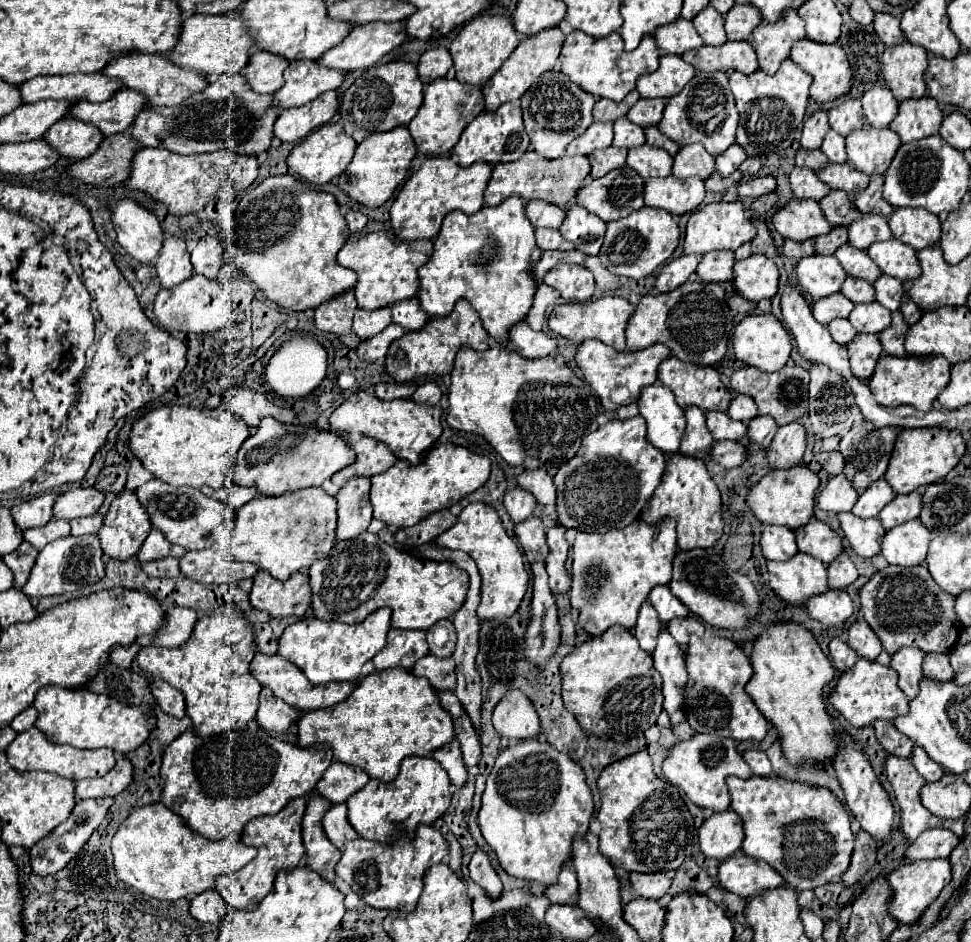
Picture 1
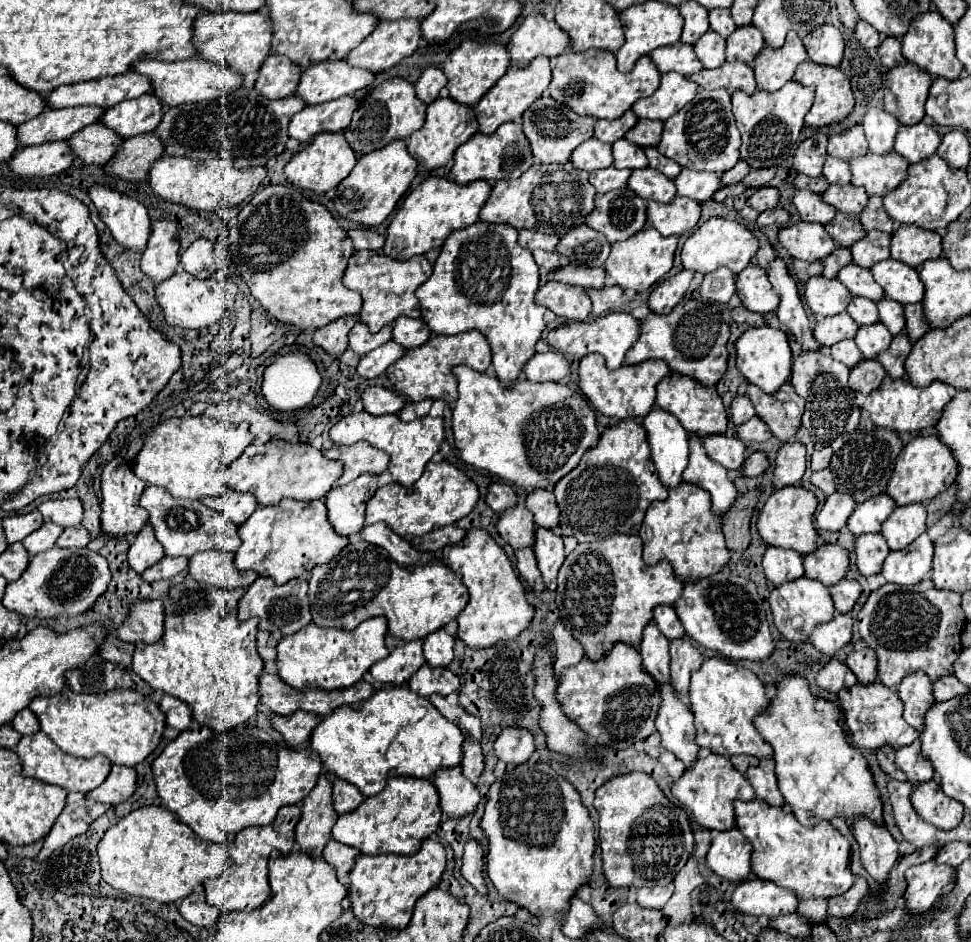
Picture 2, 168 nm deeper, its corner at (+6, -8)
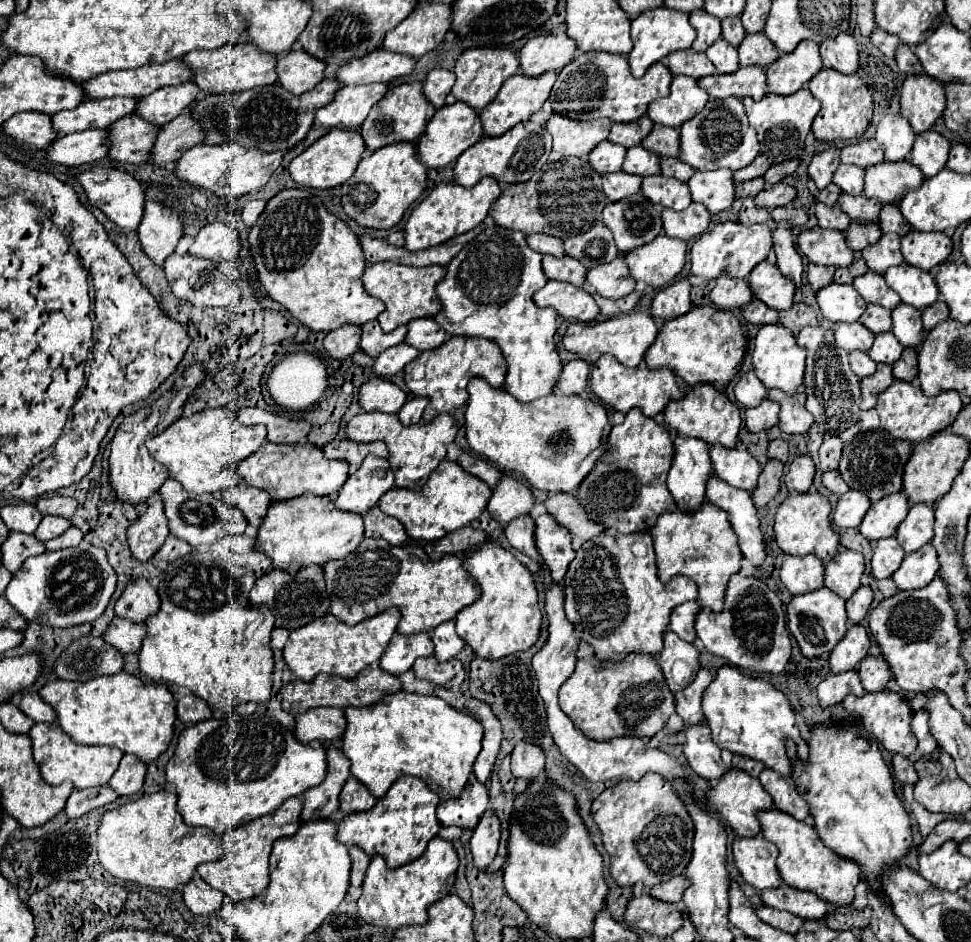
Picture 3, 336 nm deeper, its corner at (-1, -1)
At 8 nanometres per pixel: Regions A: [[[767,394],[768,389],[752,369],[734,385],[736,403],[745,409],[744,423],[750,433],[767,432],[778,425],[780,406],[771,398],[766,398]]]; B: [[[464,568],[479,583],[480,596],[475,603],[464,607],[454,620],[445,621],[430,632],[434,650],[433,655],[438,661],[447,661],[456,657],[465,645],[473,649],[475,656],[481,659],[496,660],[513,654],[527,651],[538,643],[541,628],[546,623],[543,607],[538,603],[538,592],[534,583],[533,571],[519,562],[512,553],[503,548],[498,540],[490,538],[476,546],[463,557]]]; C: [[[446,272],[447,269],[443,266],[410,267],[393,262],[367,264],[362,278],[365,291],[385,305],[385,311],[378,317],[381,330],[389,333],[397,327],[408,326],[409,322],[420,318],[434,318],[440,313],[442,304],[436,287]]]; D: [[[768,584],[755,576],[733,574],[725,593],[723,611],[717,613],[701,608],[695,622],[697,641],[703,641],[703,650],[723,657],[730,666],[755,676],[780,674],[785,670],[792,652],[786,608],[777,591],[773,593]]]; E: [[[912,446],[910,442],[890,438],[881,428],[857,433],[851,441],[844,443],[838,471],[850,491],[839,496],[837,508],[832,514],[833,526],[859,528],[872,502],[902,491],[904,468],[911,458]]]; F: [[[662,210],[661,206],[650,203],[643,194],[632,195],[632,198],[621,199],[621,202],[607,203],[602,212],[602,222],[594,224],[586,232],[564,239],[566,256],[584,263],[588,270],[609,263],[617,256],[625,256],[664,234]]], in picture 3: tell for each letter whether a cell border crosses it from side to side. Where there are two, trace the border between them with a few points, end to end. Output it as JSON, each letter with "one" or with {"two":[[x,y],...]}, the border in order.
{"A":{"two":[[766,398],[763,398],[755,406],[745,409]]},"B":{"two":[[454,620],[456,634],[466,644]]},"C":"one","D":"one","E":{"two":[[850,489],[861,490],[872,501]]},"F":{"two":[[601,222],[612,234],[618,255]]}}

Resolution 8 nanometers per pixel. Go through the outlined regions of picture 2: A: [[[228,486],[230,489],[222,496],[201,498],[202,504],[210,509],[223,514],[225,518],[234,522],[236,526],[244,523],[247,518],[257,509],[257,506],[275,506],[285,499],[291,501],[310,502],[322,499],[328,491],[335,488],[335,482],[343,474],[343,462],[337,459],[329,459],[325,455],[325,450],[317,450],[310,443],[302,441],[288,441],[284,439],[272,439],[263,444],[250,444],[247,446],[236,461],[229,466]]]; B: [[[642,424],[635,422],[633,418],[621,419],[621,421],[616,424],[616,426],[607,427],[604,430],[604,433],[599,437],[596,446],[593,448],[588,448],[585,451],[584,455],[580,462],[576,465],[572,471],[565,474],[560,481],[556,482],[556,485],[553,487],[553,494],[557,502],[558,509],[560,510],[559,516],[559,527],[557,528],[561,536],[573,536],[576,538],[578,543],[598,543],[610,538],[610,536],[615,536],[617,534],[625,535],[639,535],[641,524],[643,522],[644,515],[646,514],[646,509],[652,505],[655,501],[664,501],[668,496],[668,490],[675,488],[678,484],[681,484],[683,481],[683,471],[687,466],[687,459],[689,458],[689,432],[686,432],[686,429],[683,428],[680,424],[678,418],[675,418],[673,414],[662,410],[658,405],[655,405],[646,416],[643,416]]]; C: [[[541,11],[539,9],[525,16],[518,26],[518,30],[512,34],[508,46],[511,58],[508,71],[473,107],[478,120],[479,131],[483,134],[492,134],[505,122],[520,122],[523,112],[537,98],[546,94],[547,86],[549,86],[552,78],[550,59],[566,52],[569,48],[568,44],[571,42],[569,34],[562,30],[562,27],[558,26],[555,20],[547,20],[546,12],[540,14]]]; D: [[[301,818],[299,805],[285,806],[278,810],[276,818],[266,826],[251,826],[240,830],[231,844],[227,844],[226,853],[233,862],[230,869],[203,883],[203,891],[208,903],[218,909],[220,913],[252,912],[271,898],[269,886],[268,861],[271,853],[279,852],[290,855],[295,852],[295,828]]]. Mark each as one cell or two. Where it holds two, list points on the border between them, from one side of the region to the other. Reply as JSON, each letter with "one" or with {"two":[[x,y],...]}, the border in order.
{"A":{"two":[[230,489],[251,493],[259,505]]},"B":{"two":[[641,425],[650,451],[650,460],[657,471],[659,479],[669,488]]},"C":{"two":[[550,58],[539,54],[522,66],[511,63]]},"D":"one"}

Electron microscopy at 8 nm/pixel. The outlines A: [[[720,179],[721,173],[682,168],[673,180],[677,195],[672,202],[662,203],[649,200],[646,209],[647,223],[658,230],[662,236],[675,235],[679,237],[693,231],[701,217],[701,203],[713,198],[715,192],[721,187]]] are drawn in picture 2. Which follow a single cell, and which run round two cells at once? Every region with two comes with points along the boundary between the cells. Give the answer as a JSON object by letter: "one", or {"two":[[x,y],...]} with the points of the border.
{"A":{"two":[[677,195],[686,195],[700,203]]}}

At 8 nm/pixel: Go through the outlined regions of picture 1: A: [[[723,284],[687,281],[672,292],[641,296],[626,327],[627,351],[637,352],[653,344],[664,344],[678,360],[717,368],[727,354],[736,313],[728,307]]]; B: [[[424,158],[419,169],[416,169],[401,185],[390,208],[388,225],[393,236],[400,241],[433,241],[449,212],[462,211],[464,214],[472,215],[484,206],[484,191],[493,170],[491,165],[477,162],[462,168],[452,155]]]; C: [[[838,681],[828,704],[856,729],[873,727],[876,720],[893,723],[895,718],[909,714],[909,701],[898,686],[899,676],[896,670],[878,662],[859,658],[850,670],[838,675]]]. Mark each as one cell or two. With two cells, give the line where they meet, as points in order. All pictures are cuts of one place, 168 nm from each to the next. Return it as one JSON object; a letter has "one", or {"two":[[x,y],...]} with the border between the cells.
{"A":"one","B":"one","C":"one"}

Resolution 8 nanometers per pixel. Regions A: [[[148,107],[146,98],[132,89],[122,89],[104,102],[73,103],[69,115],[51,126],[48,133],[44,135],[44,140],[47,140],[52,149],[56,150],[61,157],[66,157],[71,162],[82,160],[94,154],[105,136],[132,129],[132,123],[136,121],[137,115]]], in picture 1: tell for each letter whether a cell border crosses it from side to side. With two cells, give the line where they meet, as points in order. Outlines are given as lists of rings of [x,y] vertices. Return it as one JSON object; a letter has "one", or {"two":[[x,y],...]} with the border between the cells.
{"A":{"two":[[69,115],[83,121],[88,121],[104,136]]}}

